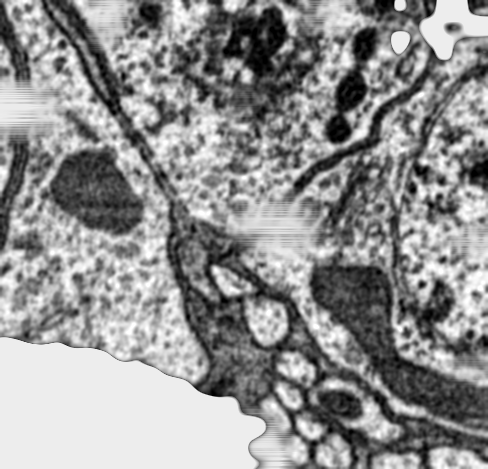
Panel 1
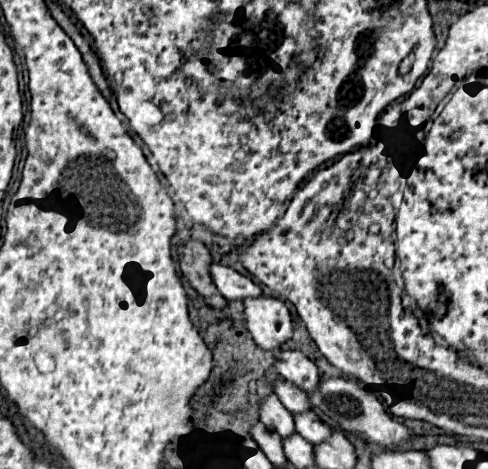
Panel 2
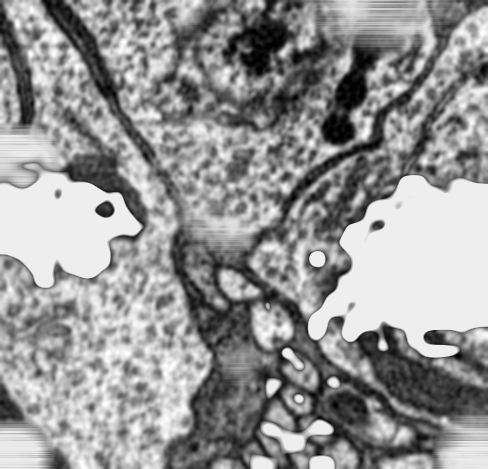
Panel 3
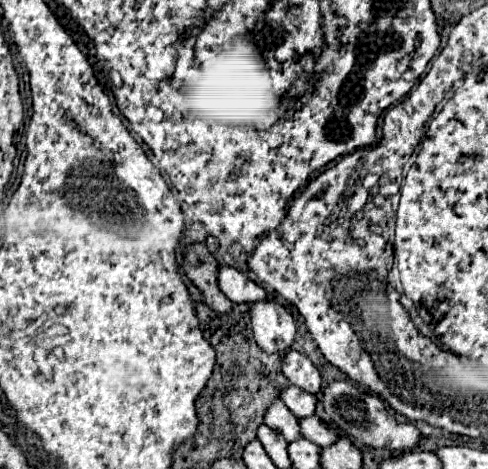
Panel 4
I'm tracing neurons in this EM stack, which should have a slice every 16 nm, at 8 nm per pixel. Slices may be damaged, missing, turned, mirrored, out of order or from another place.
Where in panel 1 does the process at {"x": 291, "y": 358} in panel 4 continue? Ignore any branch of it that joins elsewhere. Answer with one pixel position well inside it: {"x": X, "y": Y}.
{"x": 293, "y": 365}

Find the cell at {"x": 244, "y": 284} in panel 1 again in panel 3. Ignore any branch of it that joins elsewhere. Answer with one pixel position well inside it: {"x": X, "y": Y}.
{"x": 237, "y": 288}

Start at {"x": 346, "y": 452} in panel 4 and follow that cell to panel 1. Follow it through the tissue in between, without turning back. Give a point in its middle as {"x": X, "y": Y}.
{"x": 335, "y": 454}

